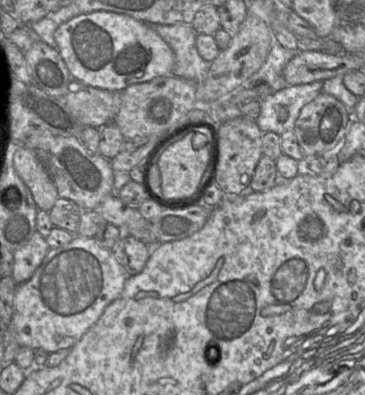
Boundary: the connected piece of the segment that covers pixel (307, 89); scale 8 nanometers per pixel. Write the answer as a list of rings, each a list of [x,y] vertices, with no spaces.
[[[314,81],[309,84],[288,86],[266,97],[260,102],[260,114],[255,120],[261,132],[274,132],[281,136],[286,131],[293,131],[301,109],[322,92],[322,87],[323,81]]]

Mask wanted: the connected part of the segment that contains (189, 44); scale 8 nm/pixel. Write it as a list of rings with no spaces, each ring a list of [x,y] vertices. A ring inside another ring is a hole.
[[[146,23],[172,49],[175,58],[172,75],[202,84],[207,76],[209,64],[196,48],[197,32],[192,24],[164,25]]]

